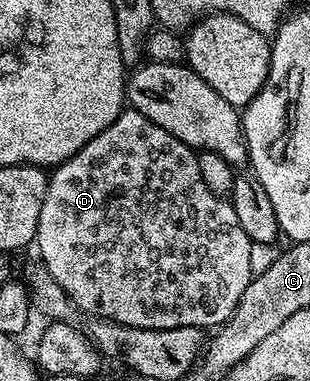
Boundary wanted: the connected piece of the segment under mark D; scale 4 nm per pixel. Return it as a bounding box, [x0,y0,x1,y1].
[35,107,253,330]

